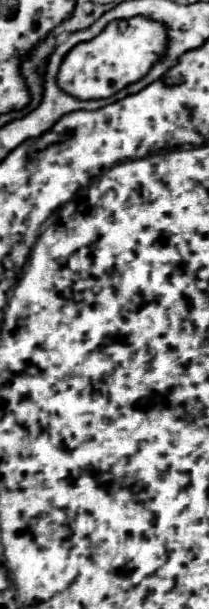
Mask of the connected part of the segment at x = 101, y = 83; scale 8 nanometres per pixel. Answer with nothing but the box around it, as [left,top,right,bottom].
[57,16,169,100]

